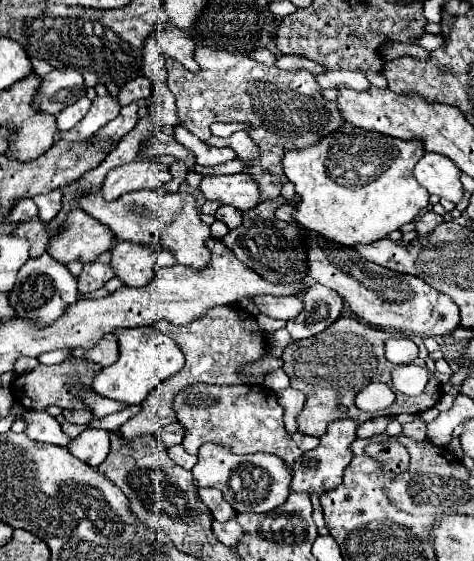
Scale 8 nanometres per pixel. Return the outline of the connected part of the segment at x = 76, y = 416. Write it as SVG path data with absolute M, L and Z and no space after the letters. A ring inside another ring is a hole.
M62 409L64 418L73 424L84 425L93 419L93 415L86 410Z

